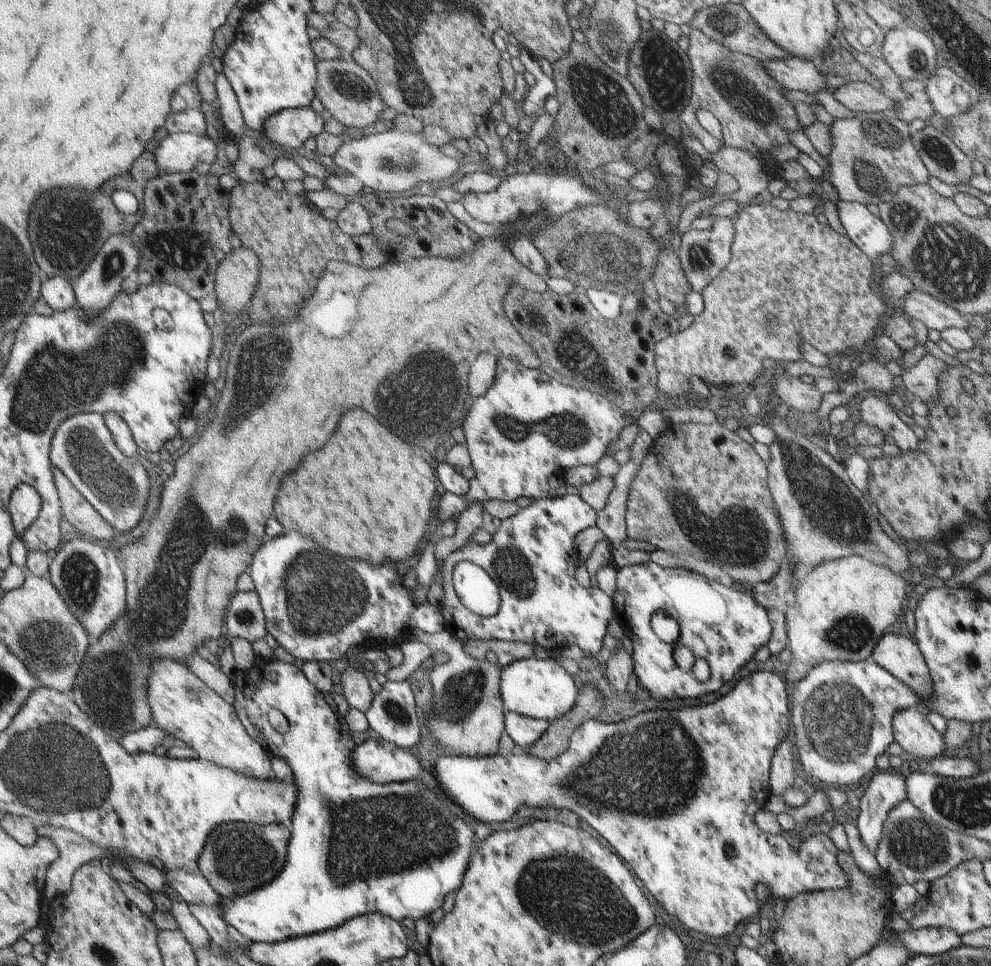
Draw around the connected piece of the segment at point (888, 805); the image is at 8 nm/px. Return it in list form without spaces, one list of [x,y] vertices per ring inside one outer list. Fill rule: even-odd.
[[[898,770],[878,771],[861,797],[860,812],[855,826],[860,831],[862,844],[875,854],[882,836],[888,811],[908,798],[906,778]]]

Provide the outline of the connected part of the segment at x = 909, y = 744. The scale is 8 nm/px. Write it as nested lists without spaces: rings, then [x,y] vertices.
[[[907,708],[895,714],[894,729],[896,742],[903,750],[918,758],[940,757],[944,752],[944,738],[926,720],[920,708]]]

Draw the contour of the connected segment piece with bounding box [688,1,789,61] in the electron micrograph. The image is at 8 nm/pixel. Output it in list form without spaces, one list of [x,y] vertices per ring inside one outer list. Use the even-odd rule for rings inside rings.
[[[727,3],[720,6],[712,6],[712,8],[704,8],[700,12],[696,12],[696,16],[688,22],[694,30],[700,30],[704,36],[708,36],[710,40],[724,44],[726,48],[730,48],[734,52],[741,52],[746,56],[756,57],[762,60],[774,60],[774,58],[786,58],[789,56],[788,52],[780,46],[776,46],[764,32],[762,28],[752,20],[752,16],[744,8],[742,3]]]

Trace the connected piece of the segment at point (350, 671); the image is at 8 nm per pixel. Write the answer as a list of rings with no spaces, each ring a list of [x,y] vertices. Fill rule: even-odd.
[[[342,666],[342,685],[345,696],[352,707],[363,713],[370,708],[374,693],[368,685],[368,679],[353,666]]]

